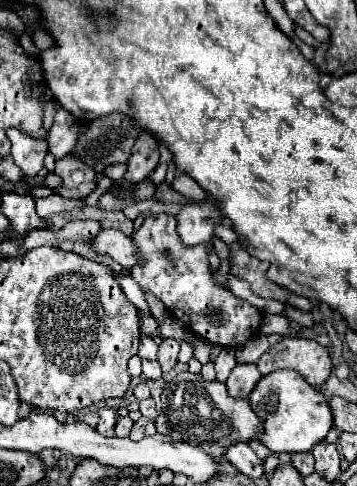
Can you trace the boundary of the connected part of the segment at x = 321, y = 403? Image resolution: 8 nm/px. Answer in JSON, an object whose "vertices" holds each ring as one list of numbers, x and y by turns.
{"vertices":[[278,370,262,376,258,388,248,396,252,410,262,420,262,436,258,440,272,452,308,452,316,442,322,442,332,428,332,412,326,396,310,388,298,372]]}

